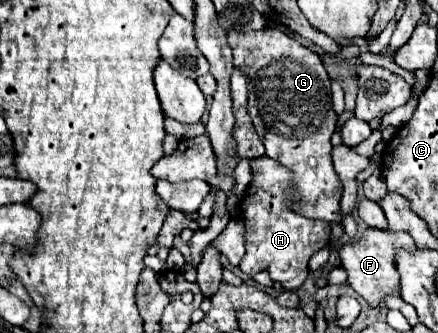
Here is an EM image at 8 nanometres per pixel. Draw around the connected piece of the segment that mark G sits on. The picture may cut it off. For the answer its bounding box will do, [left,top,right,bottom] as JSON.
[227,28,341,222]

